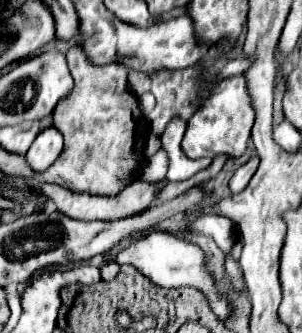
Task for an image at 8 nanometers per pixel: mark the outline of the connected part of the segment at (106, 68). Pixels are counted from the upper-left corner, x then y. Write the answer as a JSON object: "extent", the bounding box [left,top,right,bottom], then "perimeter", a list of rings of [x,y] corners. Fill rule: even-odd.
{"extent":[33,43,147,197],"perimeter":[[[75,43],[67,51],[67,65],[75,85],[53,111],[55,127],[65,137],[65,149],[47,171],[35,173],[33,179],[39,183],[55,183],[71,191],[115,197],[135,179],[139,161],[135,161],[133,167],[131,155],[137,153],[137,159],[143,157],[147,123],[141,117],[135,95],[127,87],[127,69],[123,63],[89,63],[87,53]]]}

